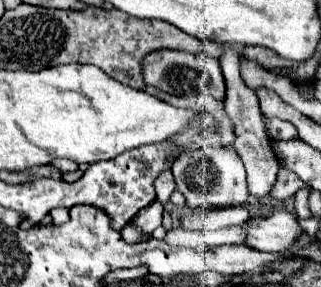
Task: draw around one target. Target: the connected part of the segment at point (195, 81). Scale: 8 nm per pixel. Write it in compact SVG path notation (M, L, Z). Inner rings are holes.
M156 50L142 60L142 76L146 84L174 96L194 96L194 92L196 94L206 92L216 100L222 100L226 92L226 82L220 64L208 54L192 54L184 50Z

